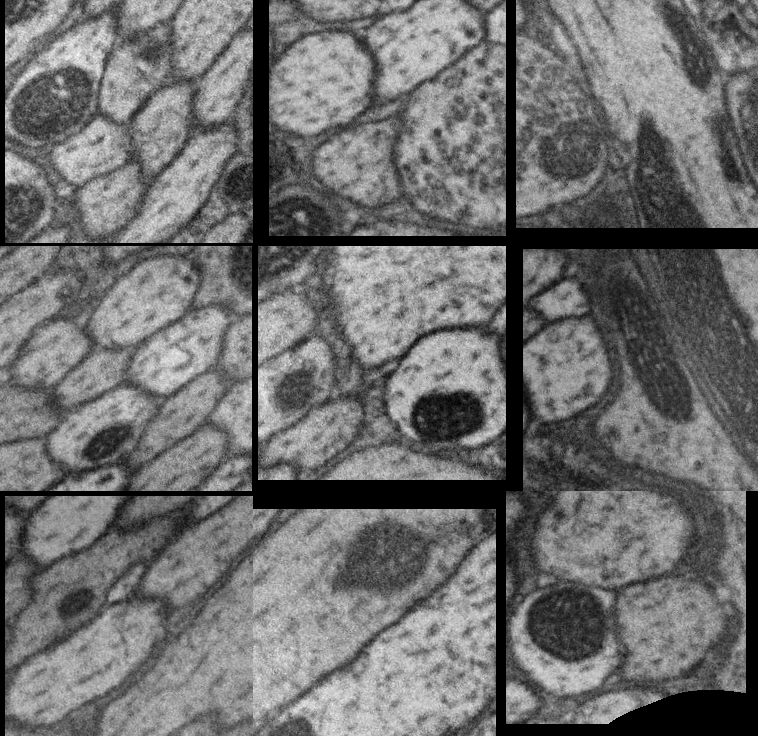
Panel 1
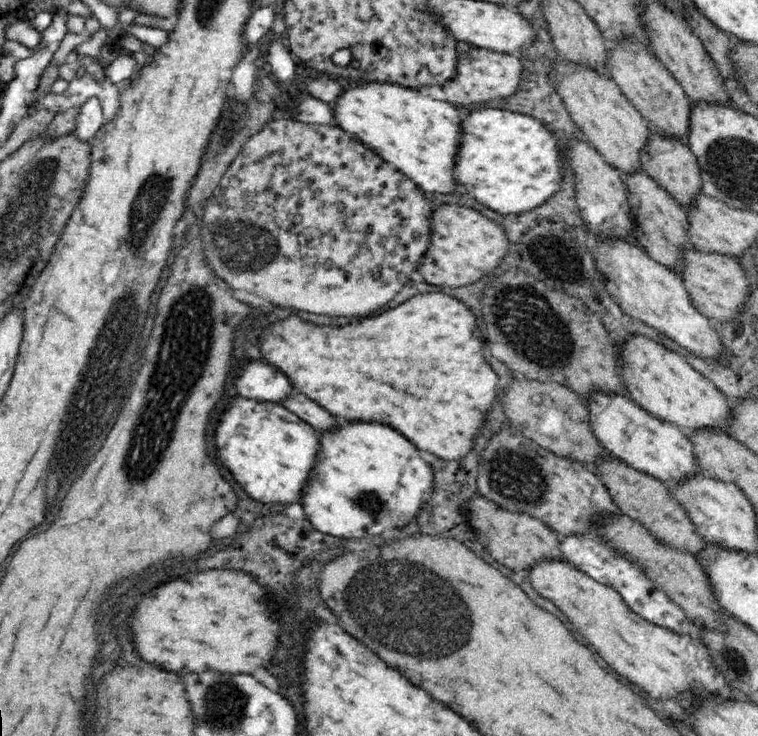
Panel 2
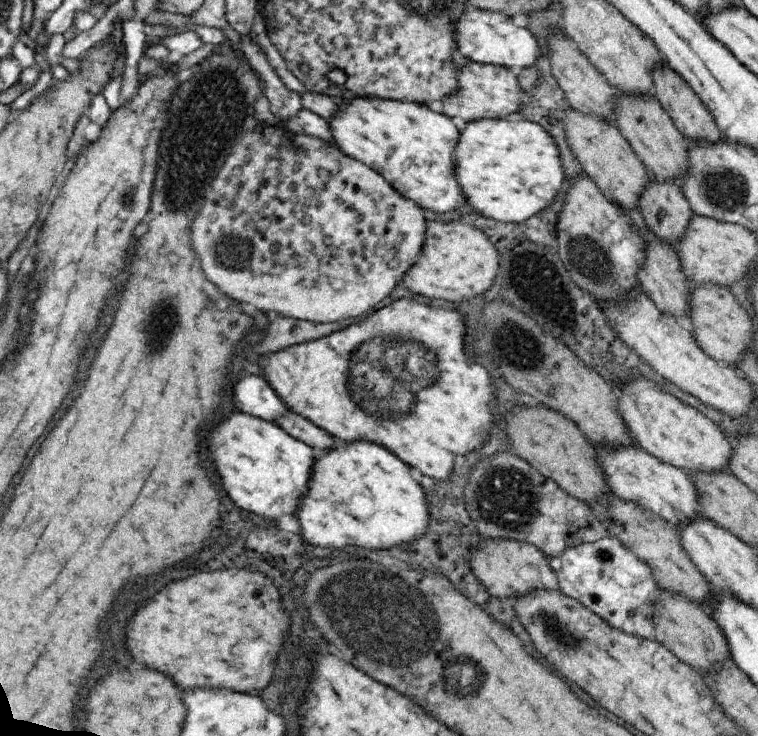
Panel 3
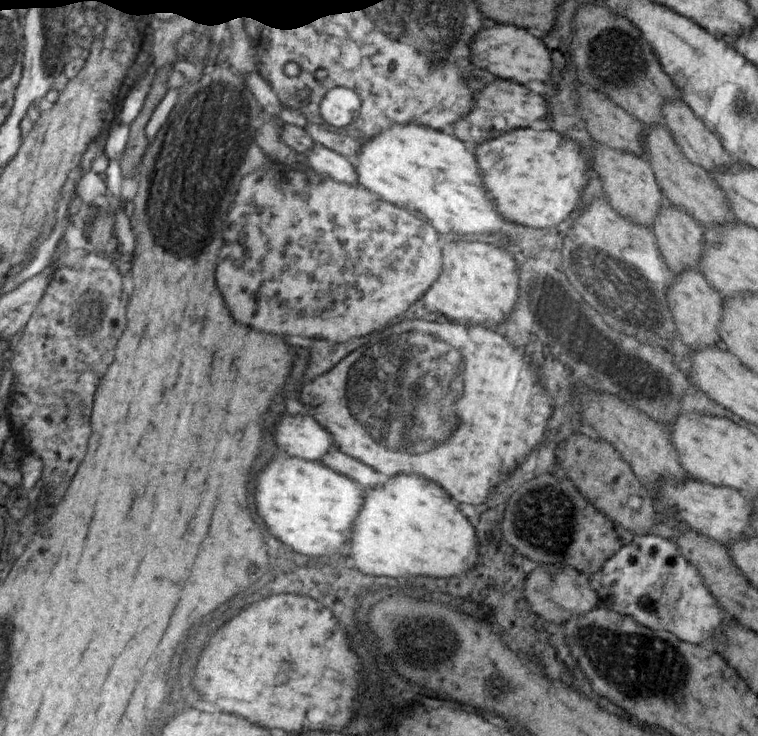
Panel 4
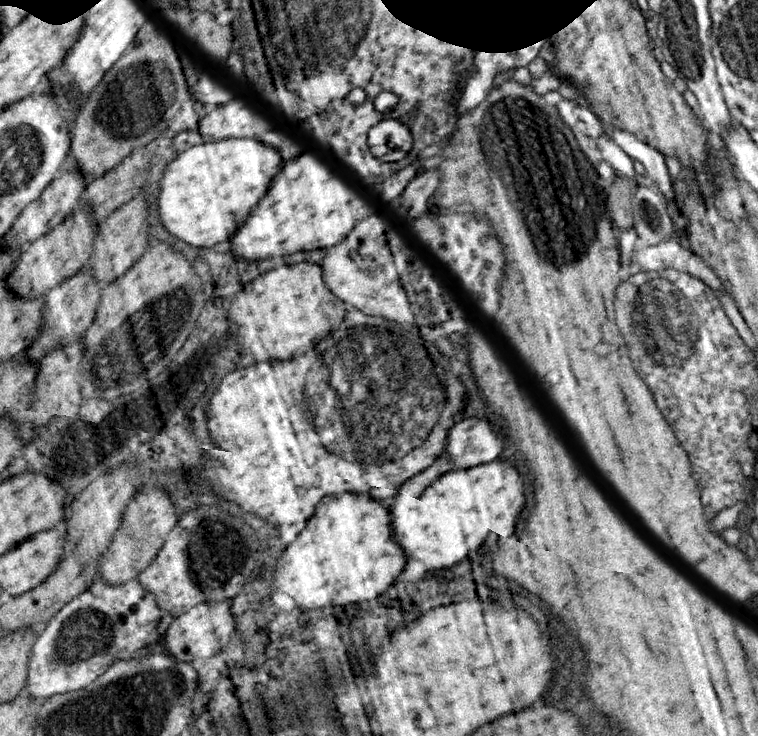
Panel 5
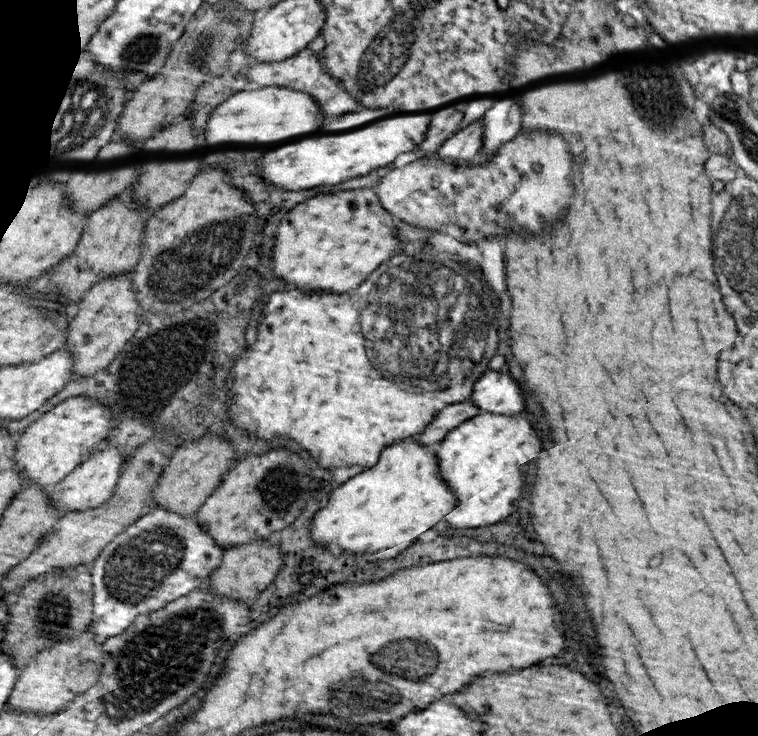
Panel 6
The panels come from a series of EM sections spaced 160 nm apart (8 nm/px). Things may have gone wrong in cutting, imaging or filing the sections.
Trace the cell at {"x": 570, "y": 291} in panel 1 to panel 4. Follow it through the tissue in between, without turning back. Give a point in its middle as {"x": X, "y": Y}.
{"x": 299, "y": 437}

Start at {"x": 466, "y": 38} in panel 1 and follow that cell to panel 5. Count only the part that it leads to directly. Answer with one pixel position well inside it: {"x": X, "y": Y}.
{"x": 316, "y": 200}

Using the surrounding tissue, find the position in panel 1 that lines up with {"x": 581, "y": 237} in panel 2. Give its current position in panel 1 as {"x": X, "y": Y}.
{"x": 207, "y": 175}

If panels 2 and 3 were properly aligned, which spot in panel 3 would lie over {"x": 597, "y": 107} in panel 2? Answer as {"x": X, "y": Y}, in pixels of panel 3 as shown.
{"x": 575, "y": 115}

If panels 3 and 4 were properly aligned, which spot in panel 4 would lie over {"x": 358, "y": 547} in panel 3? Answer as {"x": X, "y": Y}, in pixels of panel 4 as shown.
{"x": 385, "y": 565}

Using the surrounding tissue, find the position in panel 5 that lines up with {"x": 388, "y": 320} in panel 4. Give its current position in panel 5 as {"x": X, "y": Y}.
{"x": 395, "y": 321}

